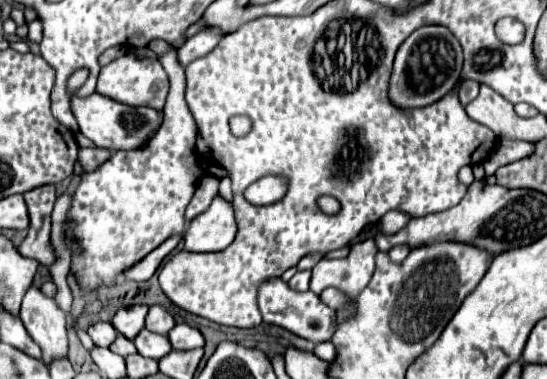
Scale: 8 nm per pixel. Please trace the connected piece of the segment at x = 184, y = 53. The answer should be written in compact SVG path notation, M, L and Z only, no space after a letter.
M208 25L204 29L200 29L194 37L190 37L188 41L178 49L177 56L180 64L186 67L191 60L195 60L208 54L214 49L224 33L218 31L218 27Z

